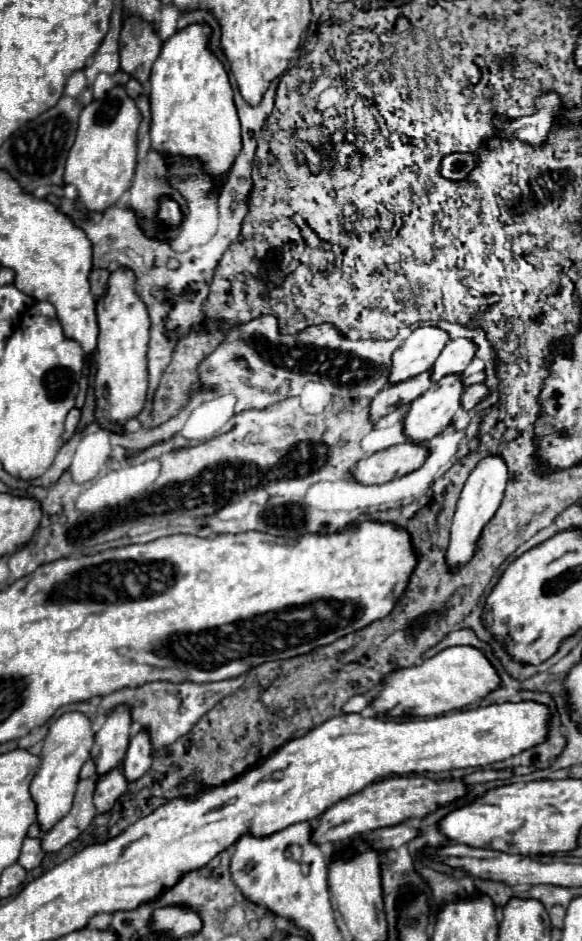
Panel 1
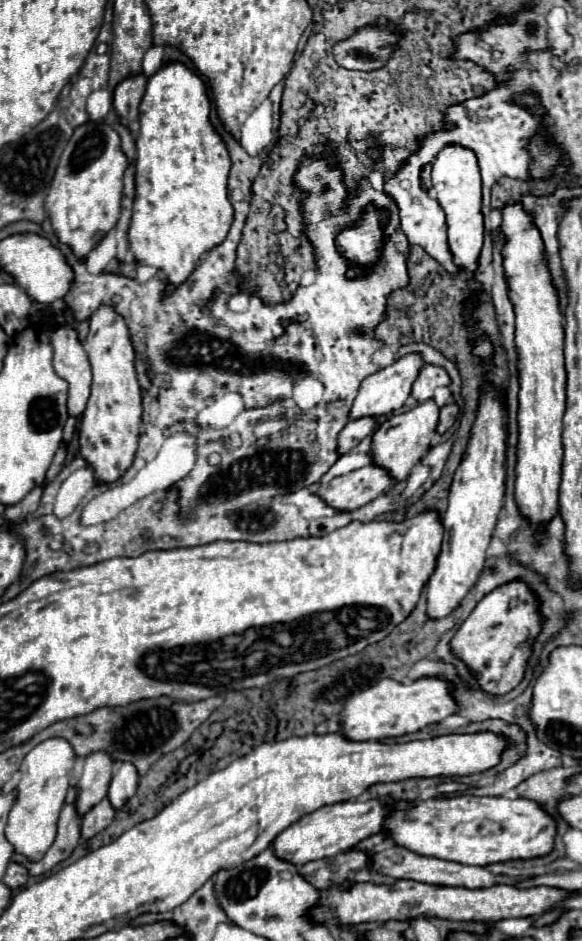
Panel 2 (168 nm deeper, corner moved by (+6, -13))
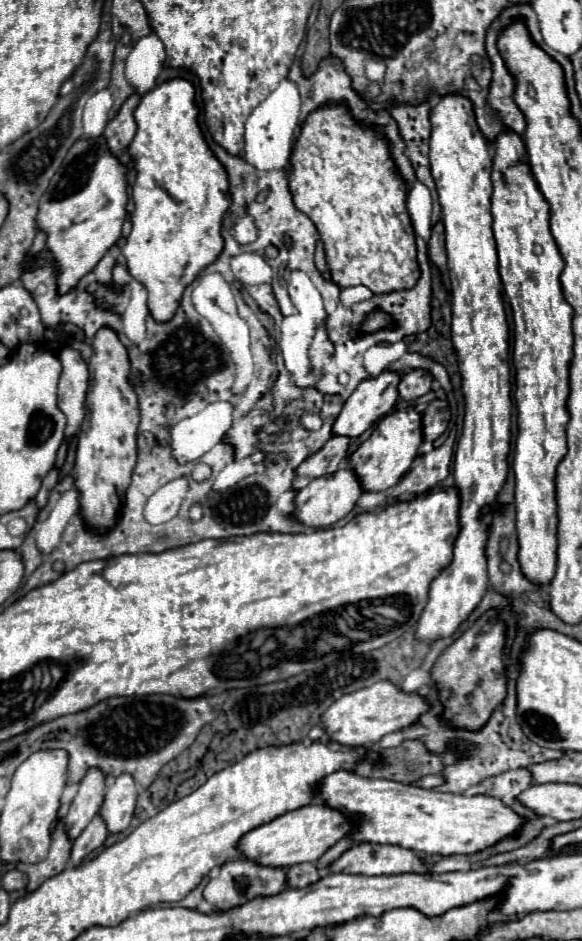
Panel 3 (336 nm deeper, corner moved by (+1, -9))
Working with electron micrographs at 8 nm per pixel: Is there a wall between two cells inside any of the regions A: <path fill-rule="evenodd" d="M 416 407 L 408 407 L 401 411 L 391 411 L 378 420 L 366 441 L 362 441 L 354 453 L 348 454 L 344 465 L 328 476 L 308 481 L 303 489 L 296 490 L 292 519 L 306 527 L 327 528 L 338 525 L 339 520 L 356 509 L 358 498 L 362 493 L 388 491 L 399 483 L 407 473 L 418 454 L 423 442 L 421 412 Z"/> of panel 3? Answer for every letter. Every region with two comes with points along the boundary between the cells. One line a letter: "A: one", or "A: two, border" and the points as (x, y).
A: two, border (344, 465), (346, 464), (350, 467), (363, 492)

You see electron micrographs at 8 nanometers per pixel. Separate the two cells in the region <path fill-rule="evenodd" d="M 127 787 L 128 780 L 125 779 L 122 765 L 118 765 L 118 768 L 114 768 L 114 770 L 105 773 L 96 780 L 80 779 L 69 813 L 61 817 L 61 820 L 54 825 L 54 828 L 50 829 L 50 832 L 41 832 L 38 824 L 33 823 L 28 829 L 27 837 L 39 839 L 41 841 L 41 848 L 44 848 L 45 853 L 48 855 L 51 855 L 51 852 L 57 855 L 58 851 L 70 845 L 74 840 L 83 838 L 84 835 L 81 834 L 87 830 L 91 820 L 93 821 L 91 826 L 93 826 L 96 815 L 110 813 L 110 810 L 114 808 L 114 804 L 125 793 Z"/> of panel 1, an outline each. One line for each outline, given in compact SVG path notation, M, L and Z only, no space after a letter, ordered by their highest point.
M118 765L118 768L114 768L111 772L98 777L93 796L97 815L110 813L110 810L114 808L114 804L125 793L127 787L128 780L125 779L122 765Z
M80 779L73 799L73 805L66 816L54 825L50 832L41 832L38 824L29 827L27 837L41 841L45 853L57 855L58 851L70 845L74 840L83 838L87 826L94 824L97 812L93 802L96 780Z

